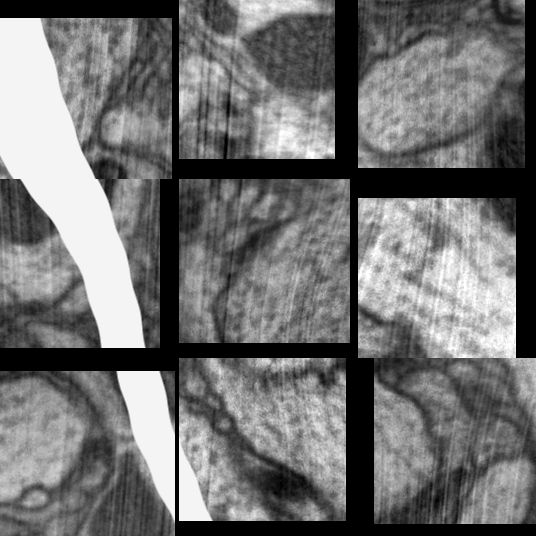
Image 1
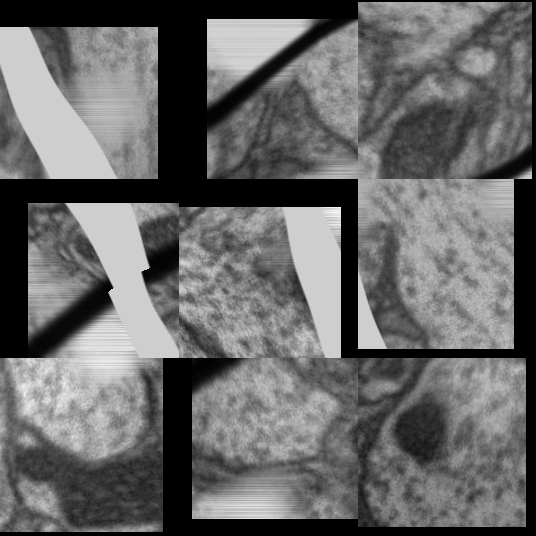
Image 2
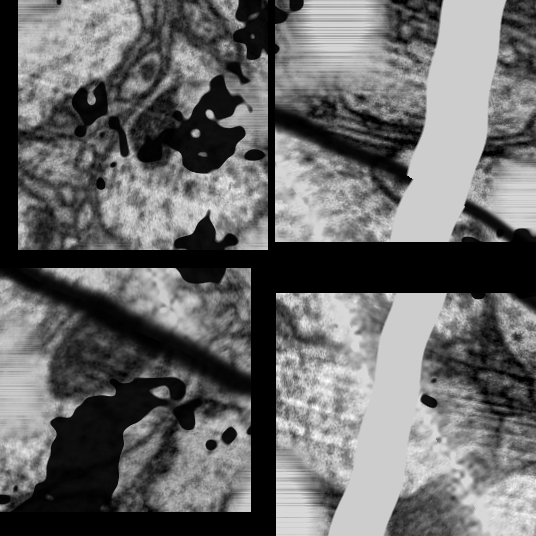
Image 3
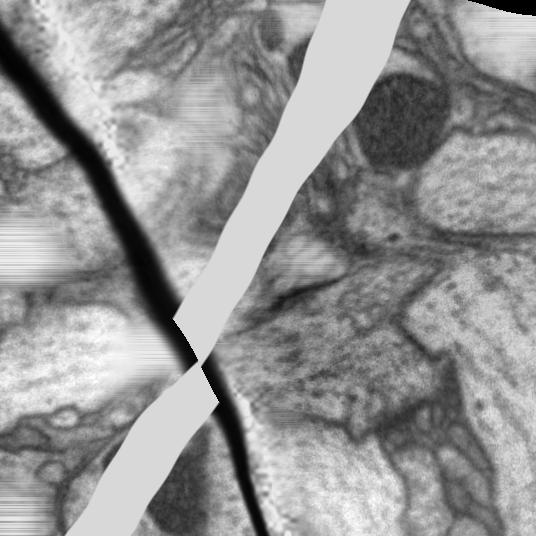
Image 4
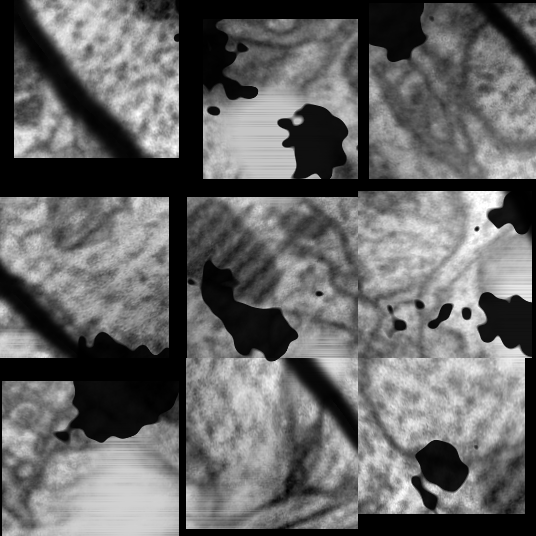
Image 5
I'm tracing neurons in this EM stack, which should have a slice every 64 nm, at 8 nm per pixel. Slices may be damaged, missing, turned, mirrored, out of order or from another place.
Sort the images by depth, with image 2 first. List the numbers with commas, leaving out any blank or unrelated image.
2, 3, 4, 1, 5

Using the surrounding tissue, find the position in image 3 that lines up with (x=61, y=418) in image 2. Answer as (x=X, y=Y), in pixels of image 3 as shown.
(x=318, y=448)

